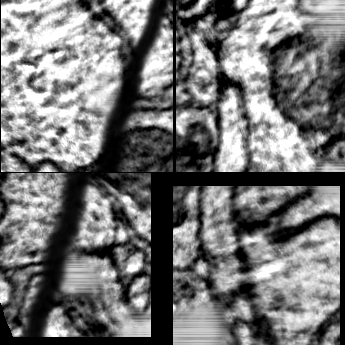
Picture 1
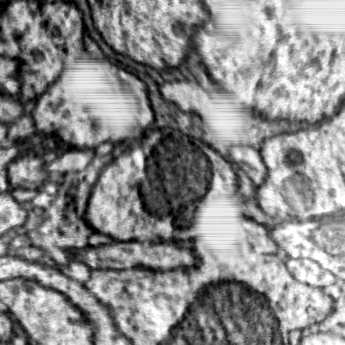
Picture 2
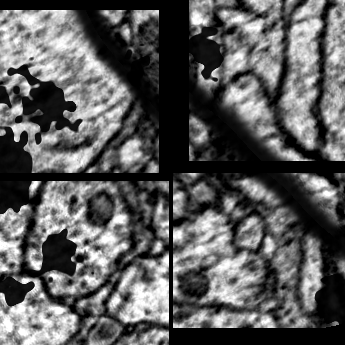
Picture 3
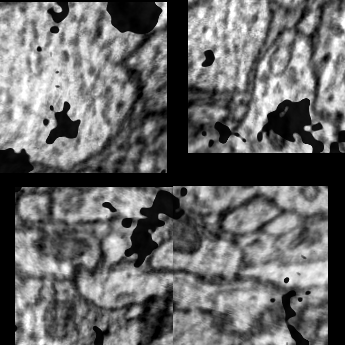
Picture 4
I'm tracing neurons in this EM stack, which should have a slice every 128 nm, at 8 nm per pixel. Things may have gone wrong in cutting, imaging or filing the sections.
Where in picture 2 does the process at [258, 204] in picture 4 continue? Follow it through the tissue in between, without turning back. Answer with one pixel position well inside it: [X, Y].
[28, 172]

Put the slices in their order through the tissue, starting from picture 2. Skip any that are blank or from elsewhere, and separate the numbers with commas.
2, 1, 3, 4

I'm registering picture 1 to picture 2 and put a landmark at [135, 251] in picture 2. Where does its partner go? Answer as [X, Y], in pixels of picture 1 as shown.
[209, 214]

